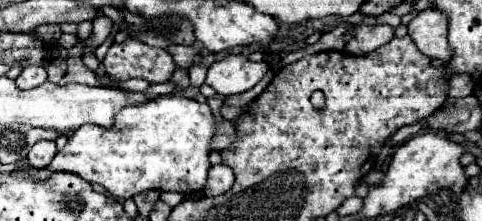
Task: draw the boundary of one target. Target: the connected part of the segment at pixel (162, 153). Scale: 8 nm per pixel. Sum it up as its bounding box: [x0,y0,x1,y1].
[30,95,214,199]

